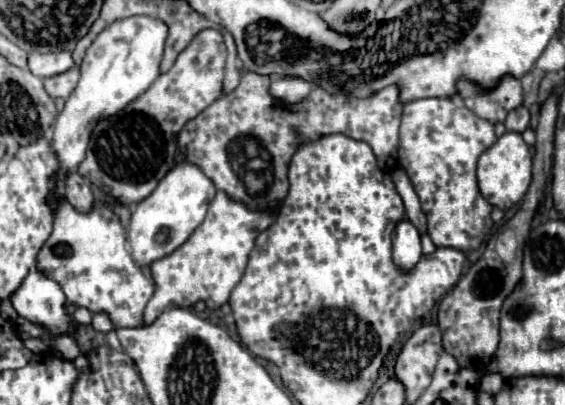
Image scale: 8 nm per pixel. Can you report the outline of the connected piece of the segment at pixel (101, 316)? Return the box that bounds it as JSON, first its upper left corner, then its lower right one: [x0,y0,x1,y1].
[92,311,114,333]

